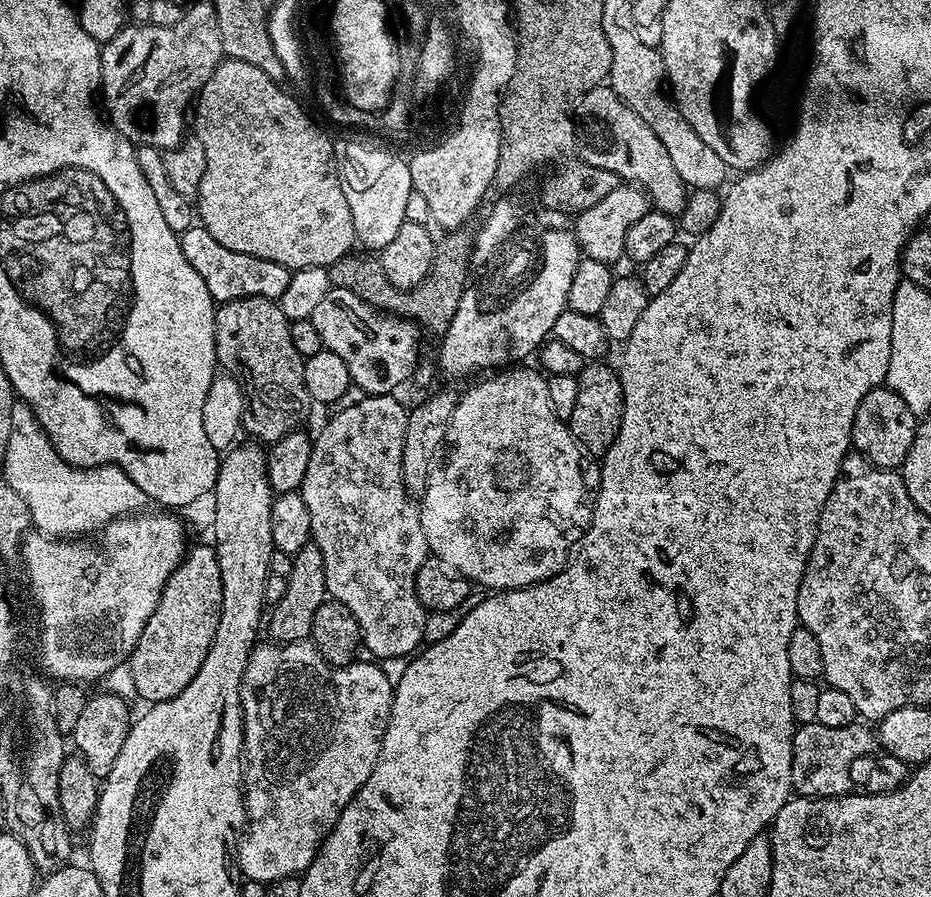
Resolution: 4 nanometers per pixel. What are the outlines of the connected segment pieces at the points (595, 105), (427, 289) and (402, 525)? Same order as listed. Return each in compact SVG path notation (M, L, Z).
M601 86L590 90L584 96L582 105L583 111L588 111L596 120L601 120L608 127L612 135L612 144L605 148L596 148L589 156L586 156L587 163L593 164L595 168L610 170L614 175L619 176L625 184L634 184L646 193L651 207L657 212L664 212L666 215L676 218L688 202L690 189L682 182L678 170L670 154L662 147L662 142L638 114L626 102L622 102L616 96L611 86Z
M456 230L449 231L448 236L436 245L436 260L433 262L427 276L411 291L395 288L383 272L379 259L368 256L349 254L338 262L329 264L328 282L331 287L345 288L367 304L385 310L390 314L399 314L415 322L425 333L442 334L450 326L454 314L458 310L457 301L460 297L460 284L464 275L464 259L468 252L468 240L464 240Z
M392 394L386 396L365 395L363 398L360 398L364 400L358 401L357 404L352 404L349 408L341 407L339 409L341 412L320 433L315 433L312 441L312 453L310 454L310 466L306 466L306 478L300 483L298 489L300 496L306 502L306 510L310 510L312 540L318 546L318 550L322 550L322 562L326 566L328 596L333 600L342 602L342 606L346 606L346 610L350 610L350 614L354 614L354 618L360 627L360 638L363 647L365 649L369 648L376 655L373 657L380 660L394 658L395 656L411 657L421 647L420 639L424 636L426 609L420 604L420 599L416 593L416 575L425 560L429 559L430 556L426 534L422 534L420 509L417 501L406 490L404 479L402 478L402 445L406 443L409 409L407 407L403 408L395 400L396 398Z

